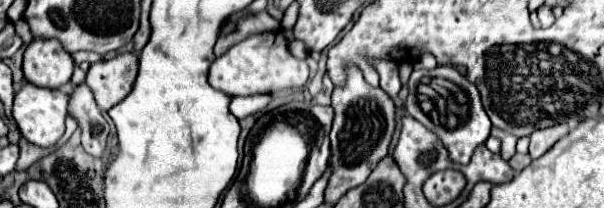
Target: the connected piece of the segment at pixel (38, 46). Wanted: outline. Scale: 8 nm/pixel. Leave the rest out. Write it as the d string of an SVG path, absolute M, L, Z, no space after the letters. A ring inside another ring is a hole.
M35 38L25 48L25 54L23 54L23 72L25 72L25 78L31 84L55 90L55 88L61 88L63 84L67 84L71 80L73 58L71 58L71 54L67 50L61 48L59 40L41 40L41 38Z

